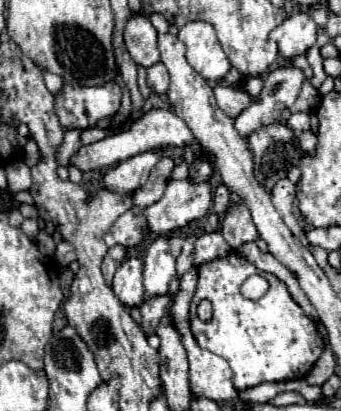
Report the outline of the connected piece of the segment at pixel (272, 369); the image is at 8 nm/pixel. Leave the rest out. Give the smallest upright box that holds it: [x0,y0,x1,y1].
[191,253,323,391]

